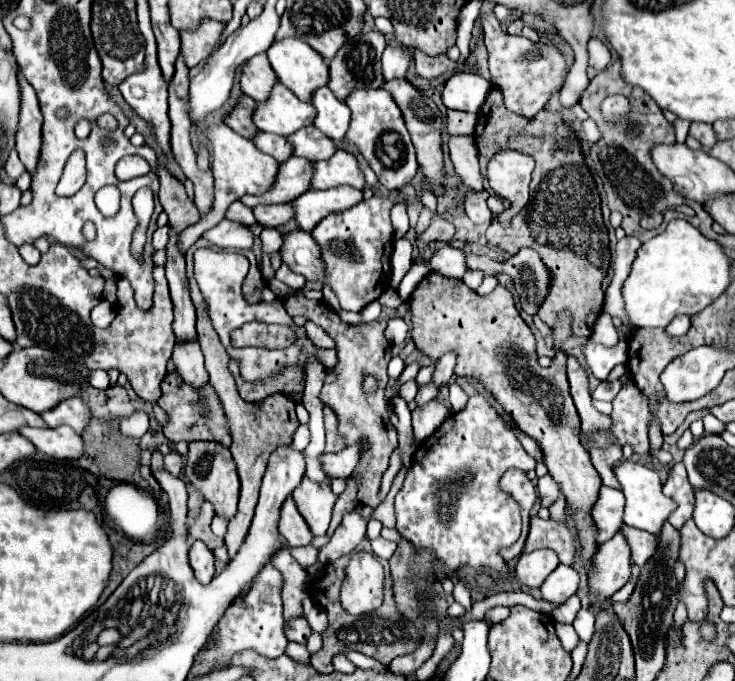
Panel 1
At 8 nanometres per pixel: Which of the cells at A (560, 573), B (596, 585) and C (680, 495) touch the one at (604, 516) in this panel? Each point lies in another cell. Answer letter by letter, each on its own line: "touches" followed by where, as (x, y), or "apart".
A: apart
B: touches (608, 539)
C: apart

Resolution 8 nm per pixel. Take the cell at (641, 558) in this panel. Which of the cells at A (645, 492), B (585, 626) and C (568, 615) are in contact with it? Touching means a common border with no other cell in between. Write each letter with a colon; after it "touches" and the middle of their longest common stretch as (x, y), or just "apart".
A: touches (641, 529)
B: apart
C: apart

